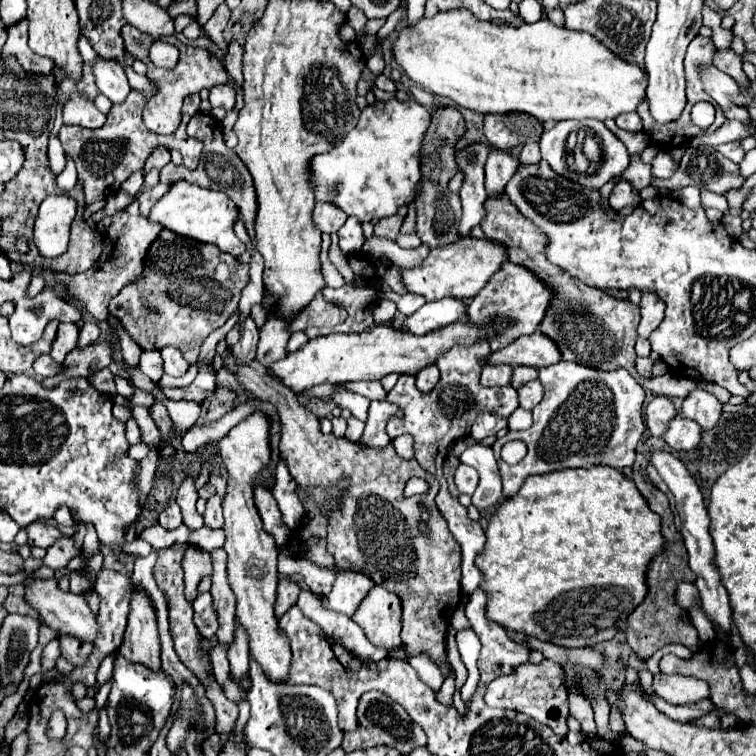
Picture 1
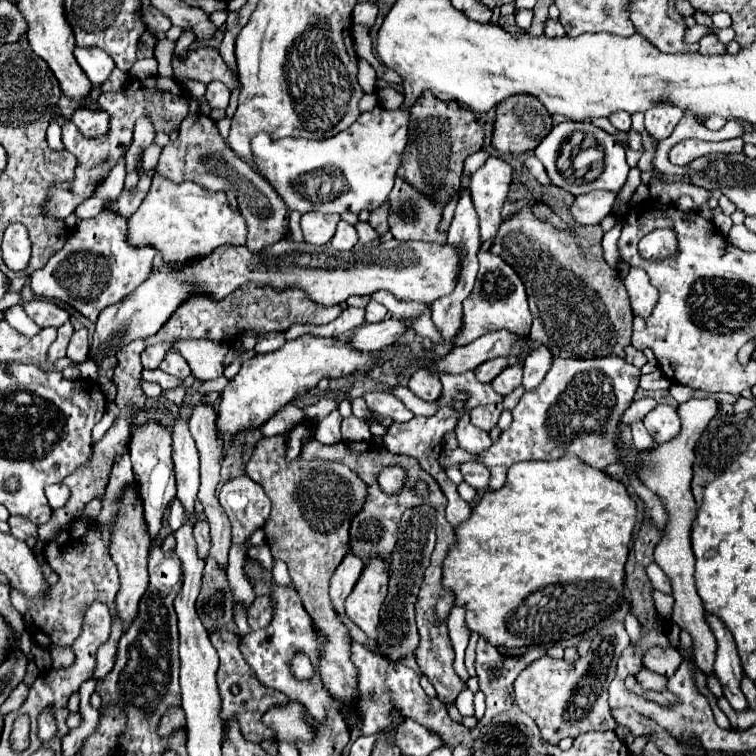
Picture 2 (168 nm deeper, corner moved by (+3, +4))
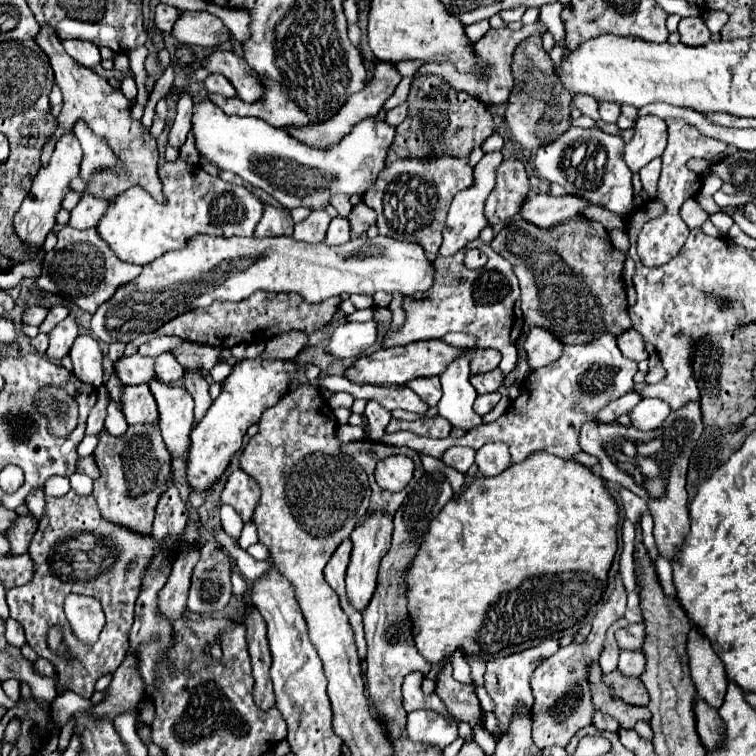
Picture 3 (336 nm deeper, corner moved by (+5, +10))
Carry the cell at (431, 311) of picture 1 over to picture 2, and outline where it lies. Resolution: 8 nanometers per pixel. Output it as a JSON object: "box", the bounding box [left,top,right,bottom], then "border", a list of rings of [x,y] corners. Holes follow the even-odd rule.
{"box":[349,320,411,352],"border":[[[383,320],[377,324],[363,324],[357,330],[353,330],[353,334],[349,336],[349,344],[353,350],[359,352],[377,352],[377,350],[385,350],[389,346],[395,344],[395,340],[411,326],[411,320]]]}

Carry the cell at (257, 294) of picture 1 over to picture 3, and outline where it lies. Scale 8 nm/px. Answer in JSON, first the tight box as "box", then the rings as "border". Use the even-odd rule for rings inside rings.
{"box":[253,202,295,238],"border":[[[263,202],[263,218],[259,220],[253,236],[257,236],[257,238],[263,238],[263,236],[291,236],[293,226],[295,226],[295,222],[293,222],[289,210],[275,208],[275,206]]]}

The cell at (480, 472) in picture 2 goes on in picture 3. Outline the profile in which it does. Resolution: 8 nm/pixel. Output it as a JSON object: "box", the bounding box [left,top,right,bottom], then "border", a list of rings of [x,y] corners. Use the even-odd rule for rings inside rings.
{"box":[475,444,511,476],"border":[[[485,444],[477,450],[475,464],[483,476],[497,476],[511,464],[511,456],[507,456],[505,444]]]}

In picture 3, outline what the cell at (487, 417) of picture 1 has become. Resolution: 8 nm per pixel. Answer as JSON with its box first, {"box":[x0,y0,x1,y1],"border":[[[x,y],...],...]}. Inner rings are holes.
{"box":[473,392,501,416],"border":[[[491,392],[491,394],[483,394],[483,396],[477,396],[475,400],[475,406],[473,410],[479,414],[479,416],[485,416],[497,402],[499,402],[501,394],[499,392]]]}

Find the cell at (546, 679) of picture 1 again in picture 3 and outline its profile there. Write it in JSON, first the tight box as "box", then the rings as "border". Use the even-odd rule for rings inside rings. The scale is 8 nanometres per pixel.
{"box":[531,576,627,750],"border":[[[617,576],[617,588],[615,588],[613,596],[605,604],[601,604],[601,608],[597,610],[597,614],[593,618],[593,630],[587,636],[587,640],[581,642],[579,646],[559,648],[551,658],[543,660],[531,674],[531,690],[533,690],[533,698],[535,698],[531,718],[533,718],[533,742],[537,744],[537,748],[543,750],[543,748],[555,746],[555,744],[567,746],[567,742],[581,728],[593,724],[595,706],[591,702],[589,666],[599,660],[609,626],[615,620],[625,616],[625,600],[627,600],[627,596],[625,596],[623,584]]]}

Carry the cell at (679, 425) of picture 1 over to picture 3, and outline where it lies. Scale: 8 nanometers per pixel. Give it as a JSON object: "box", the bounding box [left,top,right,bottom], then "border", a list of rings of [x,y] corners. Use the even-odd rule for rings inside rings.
{"box":[631,398,671,432],"border":[[[643,398],[633,410],[631,410],[631,420],[633,426],[649,432],[649,430],[657,430],[661,428],[661,424],[667,420],[671,408],[659,400],[659,398]]]}

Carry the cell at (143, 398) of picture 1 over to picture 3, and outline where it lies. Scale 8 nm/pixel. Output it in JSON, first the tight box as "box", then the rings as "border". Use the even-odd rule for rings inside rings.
{"box":[77,434,99,456],"border":[[[89,434],[89,436],[85,436],[85,438],[81,440],[79,448],[77,448],[77,450],[79,450],[79,456],[85,456],[85,454],[89,456],[89,454],[93,452],[93,448],[99,444],[97,438],[99,438],[99,434]]]}

